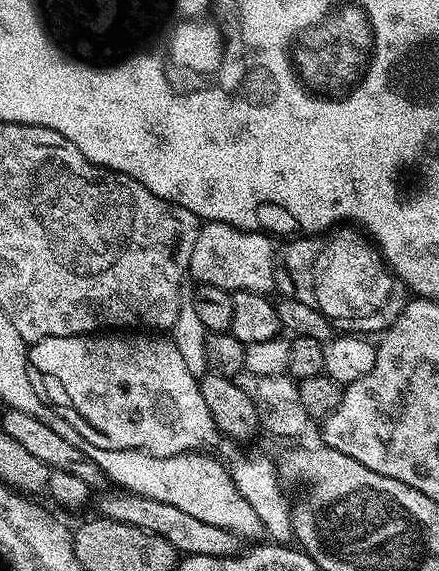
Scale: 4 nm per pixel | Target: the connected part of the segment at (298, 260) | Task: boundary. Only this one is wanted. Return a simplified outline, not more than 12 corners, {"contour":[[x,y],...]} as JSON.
{"contour":[[349,224],[283,250],[292,293],[372,335],[407,287]]}

